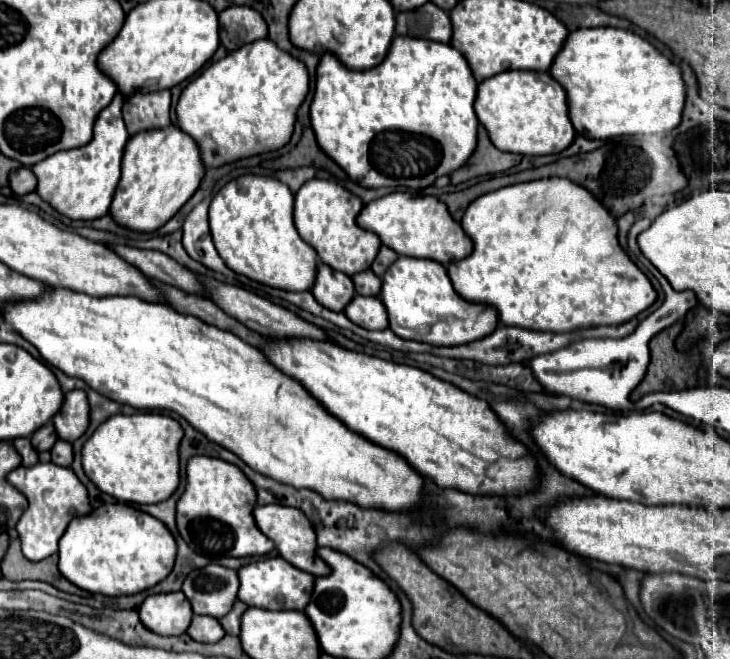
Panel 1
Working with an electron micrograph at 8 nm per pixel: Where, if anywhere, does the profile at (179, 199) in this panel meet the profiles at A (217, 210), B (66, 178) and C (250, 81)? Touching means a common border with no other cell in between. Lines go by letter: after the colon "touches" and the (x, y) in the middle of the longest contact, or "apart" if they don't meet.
A: apart
B: touches (120, 174)
C: touches (196, 142)

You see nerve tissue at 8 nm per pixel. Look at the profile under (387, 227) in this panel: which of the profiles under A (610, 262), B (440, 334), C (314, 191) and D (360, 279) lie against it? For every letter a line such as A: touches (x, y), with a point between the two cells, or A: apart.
A: touches (470, 240)
B: touches (423, 258)
C: touches (365, 228)
D: apart

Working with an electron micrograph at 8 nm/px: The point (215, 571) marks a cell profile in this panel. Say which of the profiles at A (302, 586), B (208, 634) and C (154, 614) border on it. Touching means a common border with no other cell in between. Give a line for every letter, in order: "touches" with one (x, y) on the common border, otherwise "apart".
A: touches (238, 584)
B: touches (207, 615)
C: touches (188, 601)

